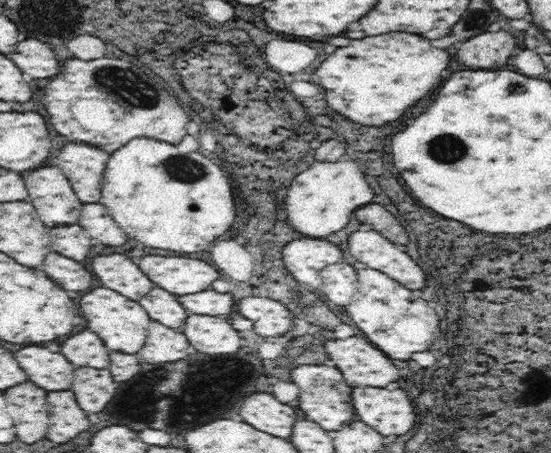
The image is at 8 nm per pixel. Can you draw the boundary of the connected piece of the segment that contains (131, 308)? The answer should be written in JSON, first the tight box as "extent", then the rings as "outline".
{"extent":[80,288,152,354],"outline":[[[96,288],[80,298],[80,310],[88,320],[88,328],[102,338],[102,342],[110,352],[138,354],[144,348],[146,336],[148,336],[146,330],[152,318],[148,316],[148,312],[140,302],[134,302],[110,288]]]}

